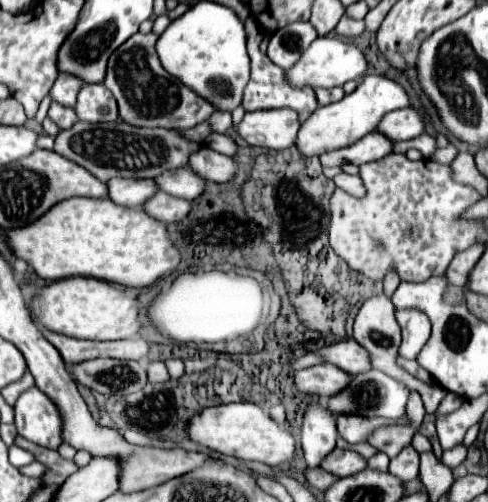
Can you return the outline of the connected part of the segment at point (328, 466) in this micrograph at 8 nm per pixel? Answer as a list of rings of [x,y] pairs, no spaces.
[[[335,448],[333,454],[329,454],[329,458],[325,458],[325,462],[321,462],[321,468],[343,478],[343,476],[351,476],[351,474],[357,474],[363,468],[367,468],[367,460],[353,450]]]

